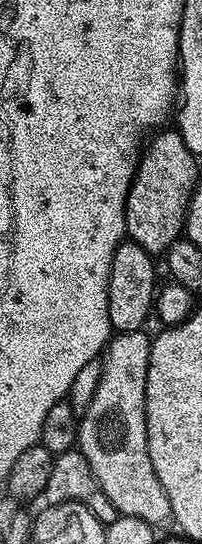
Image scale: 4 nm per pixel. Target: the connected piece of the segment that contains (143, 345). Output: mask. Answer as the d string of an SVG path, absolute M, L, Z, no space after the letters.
M140 329L136 332L128 332L127 334L115 333L110 341L107 342L106 349L100 358L102 371L100 372L100 380L96 384L96 392L92 392L92 400L88 404L88 408L81 411L78 420L78 441L76 446L88 460L88 464L92 468L92 472L104 492L104 496L108 496L110 503L118 509L119 515L128 518L138 518L142 522L159 524L158 522L164 521L165 518L167 521L167 519L171 517L171 513L170 505L168 504L168 496L164 492L164 488L152 468L152 460L148 456L148 436L146 435L146 385L148 384L148 360L150 359L150 343L152 338L151 335L148 336L146 333L147 331L145 329Z

